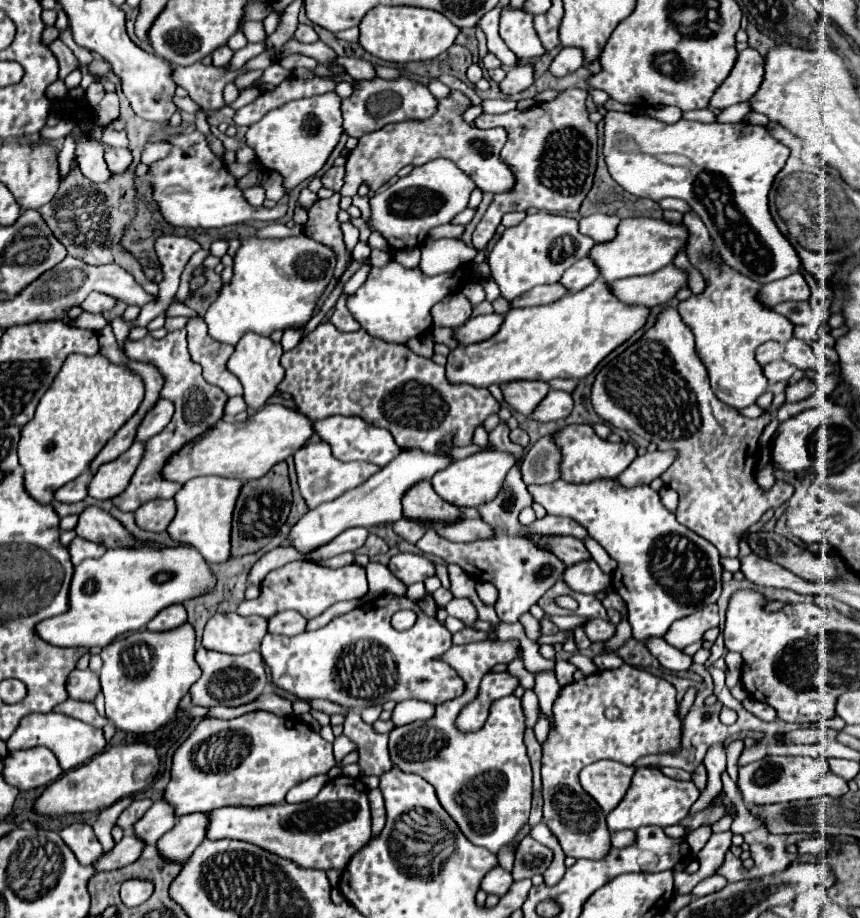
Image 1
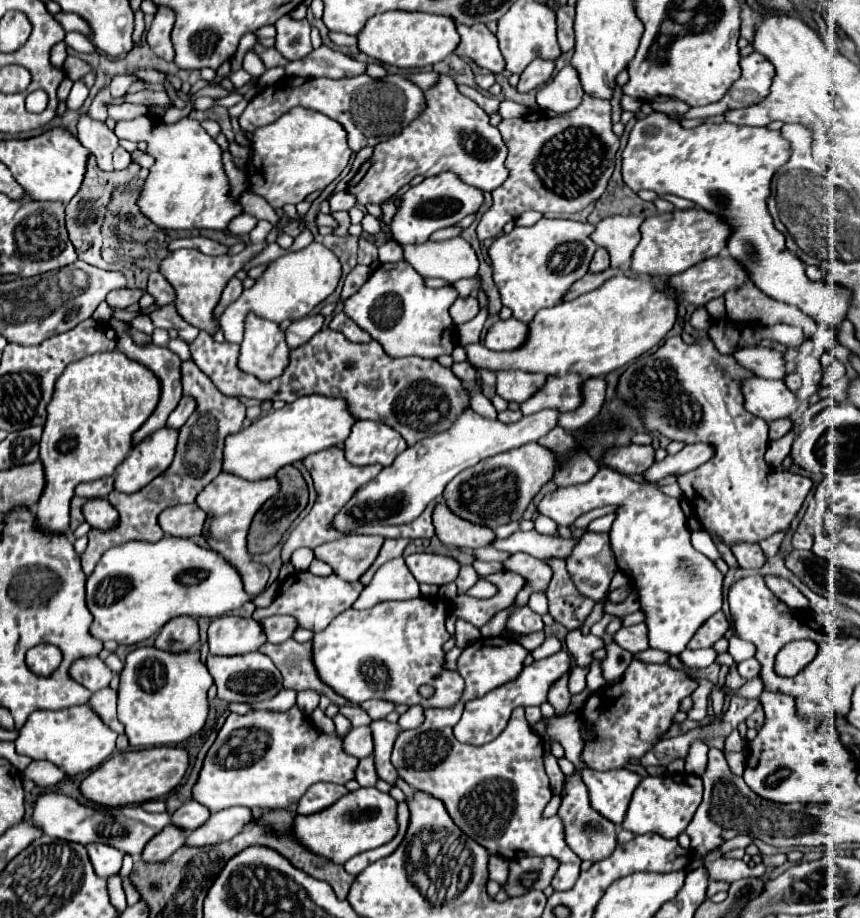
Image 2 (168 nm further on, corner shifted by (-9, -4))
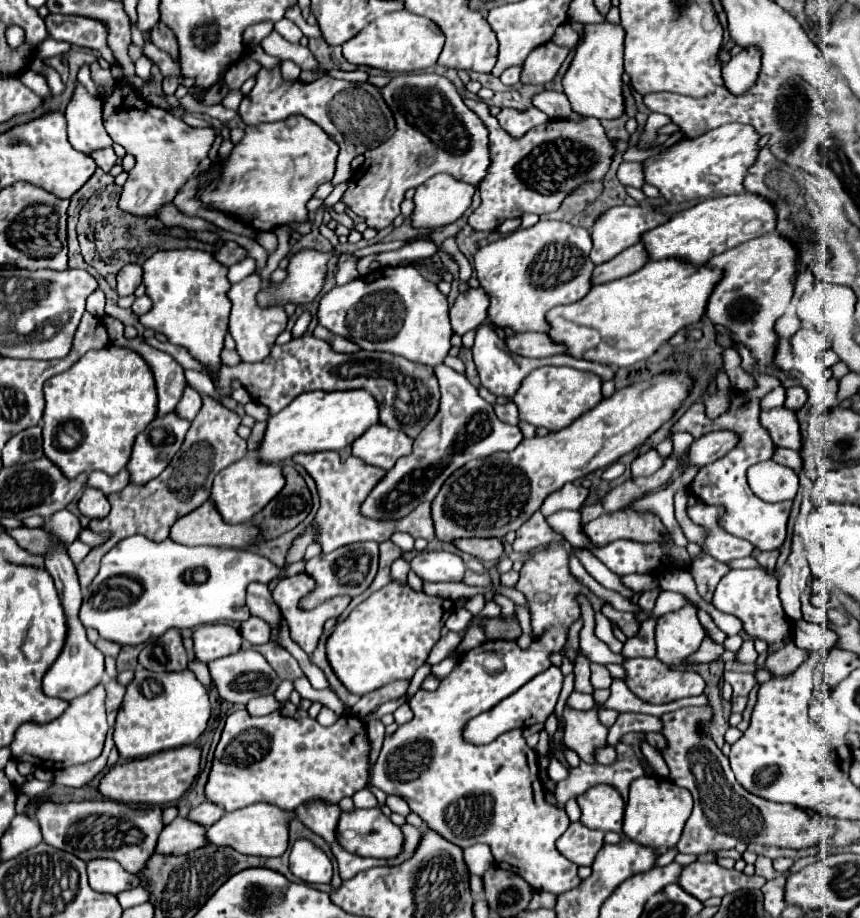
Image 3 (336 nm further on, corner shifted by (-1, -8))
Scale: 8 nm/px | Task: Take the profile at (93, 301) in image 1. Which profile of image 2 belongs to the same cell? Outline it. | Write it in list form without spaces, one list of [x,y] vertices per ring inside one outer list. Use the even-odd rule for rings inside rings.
[[[123,288],[123,290],[113,290],[109,292],[109,296],[105,298],[107,304],[111,308],[129,308],[131,304],[137,304],[141,298],[141,290],[139,288]]]

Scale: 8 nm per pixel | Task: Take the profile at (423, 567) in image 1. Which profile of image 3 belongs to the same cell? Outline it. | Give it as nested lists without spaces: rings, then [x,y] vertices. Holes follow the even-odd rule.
[[[419,552],[411,560],[411,570],[427,582],[461,582],[465,562],[451,552]]]

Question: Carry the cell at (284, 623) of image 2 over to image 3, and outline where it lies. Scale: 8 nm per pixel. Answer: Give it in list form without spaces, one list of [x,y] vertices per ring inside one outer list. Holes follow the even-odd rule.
[[[253,616],[241,624],[239,632],[241,632],[241,636],[243,636],[245,640],[249,640],[251,644],[265,644],[265,642],[269,642],[269,636],[271,636],[269,624],[267,624],[265,620],[253,618]]]

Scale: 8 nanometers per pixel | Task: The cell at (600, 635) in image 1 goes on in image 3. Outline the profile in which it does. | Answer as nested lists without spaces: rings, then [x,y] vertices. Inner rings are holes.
[[[647,618],[641,624],[637,636],[629,638],[623,646],[625,658],[653,658],[655,656],[655,618]]]

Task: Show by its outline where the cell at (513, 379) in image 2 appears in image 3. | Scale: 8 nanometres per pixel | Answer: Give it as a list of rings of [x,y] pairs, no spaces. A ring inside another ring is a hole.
[[[483,322],[477,332],[475,332],[475,344],[473,344],[473,360],[475,360],[475,366],[477,366],[477,372],[479,372],[479,378],[481,378],[481,384],[491,390],[495,396],[515,396],[515,392],[519,390],[523,378],[535,370],[535,368],[541,368],[541,366],[573,366],[573,368],[579,368],[579,370],[591,370],[591,372],[597,372],[597,376],[601,376],[603,380],[613,380],[615,378],[615,370],[609,368],[609,366],[603,366],[603,364],[589,364],[587,360],[577,360],[577,358],[571,358],[567,354],[563,356],[553,356],[553,358],[521,358],[513,352],[509,352],[509,348],[505,346],[505,342],[497,336],[497,332],[487,324]]]

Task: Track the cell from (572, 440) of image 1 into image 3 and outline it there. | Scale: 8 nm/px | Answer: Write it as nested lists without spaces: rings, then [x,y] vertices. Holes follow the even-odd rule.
[[[651,448],[645,454],[639,454],[633,464],[631,464],[631,474],[633,476],[651,476],[655,474],[663,464],[665,464],[665,456],[661,456],[655,448]]]

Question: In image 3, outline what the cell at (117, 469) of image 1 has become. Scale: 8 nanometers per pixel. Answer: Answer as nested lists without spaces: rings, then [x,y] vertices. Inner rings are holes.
[[[169,412],[167,416],[159,416],[155,418],[149,428],[145,428],[137,440],[135,440],[135,446],[133,446],[133,454],[131,454],[131,460],[127,464],[127,470],[131,474],[131,484],[145,484],[153,478],[157,478],[169,464],[169,460],[177,454],[177,450],[181,448],[183,440],[185,440],[185,432],[189,430],[189,420],[177,416],[175,412]]]

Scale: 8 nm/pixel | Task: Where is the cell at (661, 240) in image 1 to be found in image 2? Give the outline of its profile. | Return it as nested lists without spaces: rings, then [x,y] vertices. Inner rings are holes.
[[[675,210],[671,214],[657,214],[651,218],[645,218],[641,224],[641,242],[637,244],[633,256],[631,256],[631,270],[637,274],[647,274],[653,278],[665,278],[679,274],[693,264],[713,258],[725,250],[725,240],[729,238],[729,226],[721,222],[715,214],[705,212],[705,210]]]

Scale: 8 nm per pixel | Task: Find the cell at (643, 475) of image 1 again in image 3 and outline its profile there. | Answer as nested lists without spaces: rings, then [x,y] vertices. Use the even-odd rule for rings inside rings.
[[[717,430],[717,432],[705,434],[691,444],[689,464],[707,466],[707,464],[719,460],[721,456],[725,456],[731,448],[735,448],[737,442],[739,442],[739,436],[733,430]]]

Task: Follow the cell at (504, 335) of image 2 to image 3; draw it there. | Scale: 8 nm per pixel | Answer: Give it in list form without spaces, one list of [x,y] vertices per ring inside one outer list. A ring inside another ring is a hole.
[[[525,332],[525,334],[517,334],[513,338],[507,338],[507,346],[513,354],[527,356],[527,358],[565,354],[565,344],[557,344],[547,334],[537,334],[537,332]]]

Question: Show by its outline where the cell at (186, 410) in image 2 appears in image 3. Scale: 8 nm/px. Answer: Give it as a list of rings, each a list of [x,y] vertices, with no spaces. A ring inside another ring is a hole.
[[[187,386],[185,392],[183,392],[181,402],[179,402],[177,408],[175,408],[175,412],[177,412],[179,416],[187,418],[187,420],[193,420],[199,410],[201,410],[201,394],[199,394],[195,388]]]

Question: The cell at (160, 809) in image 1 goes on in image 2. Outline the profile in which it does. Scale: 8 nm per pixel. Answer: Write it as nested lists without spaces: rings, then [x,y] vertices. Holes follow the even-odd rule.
[[[189,800],[171,814],[171,822],[177,824],[179,828],[185,828],[185,832],[191,832],[191,830],[199,828],[209,818],[209,814],[211,812],[205,806],[197,804],[195,800]]]

